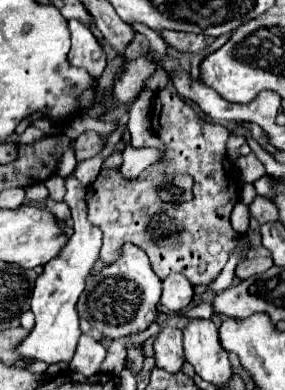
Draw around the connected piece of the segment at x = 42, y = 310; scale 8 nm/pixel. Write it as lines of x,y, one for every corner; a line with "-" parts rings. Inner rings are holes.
69,176
65,180
67,194
65,202
71,208
71,218
73,218
73,236
69,238
69,244
61,250
61,254
45,264
41,276
35,282
33,296
31,296
31,312
35,314
35,328
31,334
19,344
19,354
43,360
47,364
55,362
69,362
75,354
77,340
81,336
79,328
79,314
77,314
77,300
81,292
85,290
85,280
91,276
91,270
95,262
99,260
99,250
101,250
101,230
87,220
87,204
85,204
85,186
75,178

